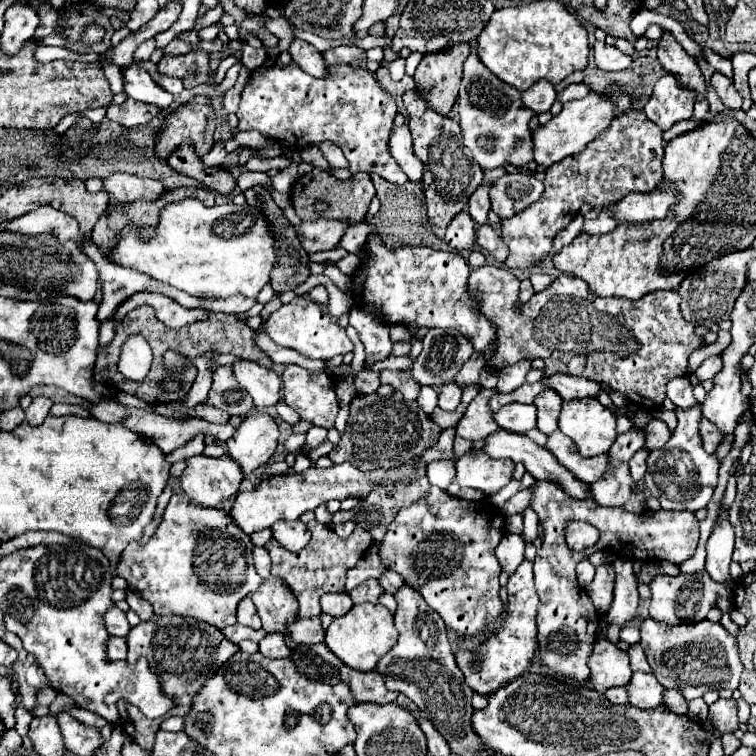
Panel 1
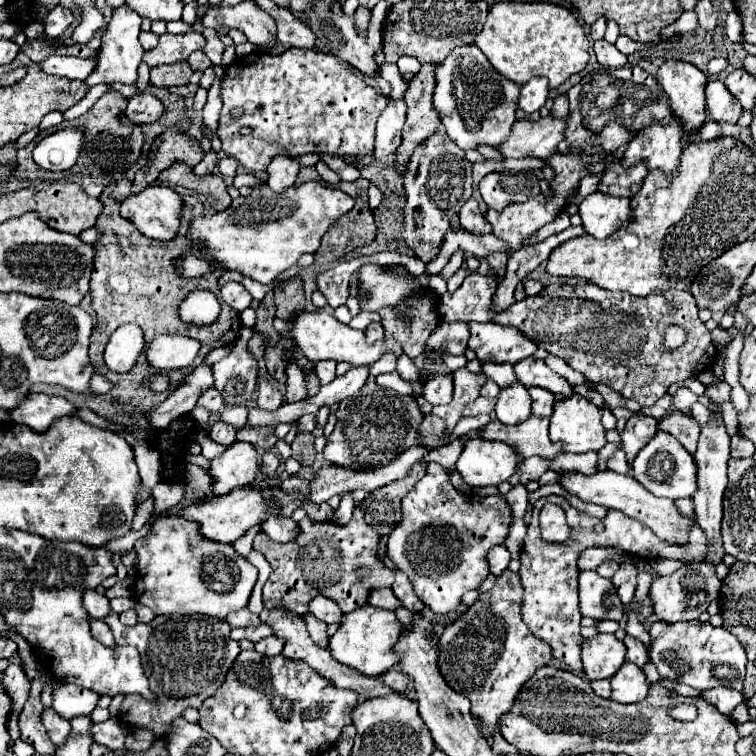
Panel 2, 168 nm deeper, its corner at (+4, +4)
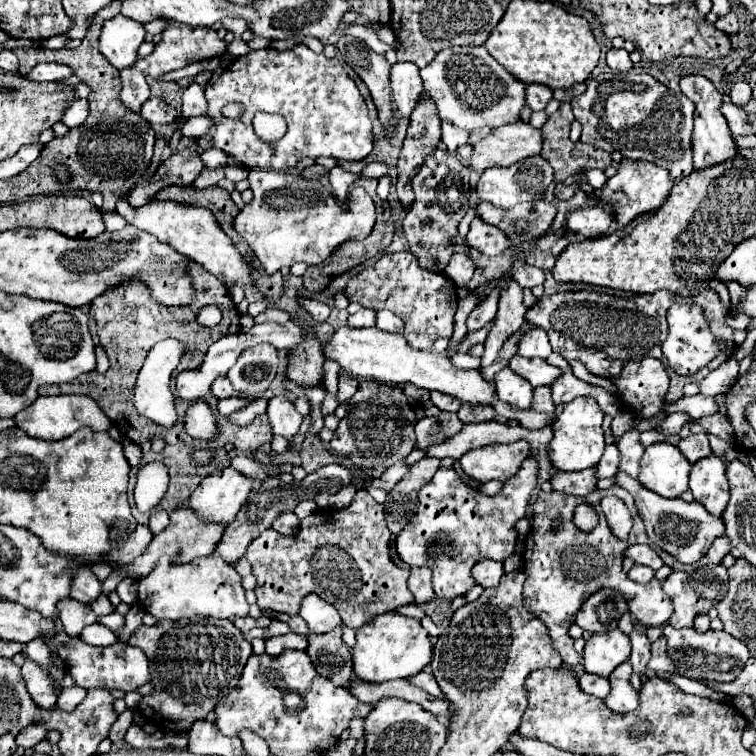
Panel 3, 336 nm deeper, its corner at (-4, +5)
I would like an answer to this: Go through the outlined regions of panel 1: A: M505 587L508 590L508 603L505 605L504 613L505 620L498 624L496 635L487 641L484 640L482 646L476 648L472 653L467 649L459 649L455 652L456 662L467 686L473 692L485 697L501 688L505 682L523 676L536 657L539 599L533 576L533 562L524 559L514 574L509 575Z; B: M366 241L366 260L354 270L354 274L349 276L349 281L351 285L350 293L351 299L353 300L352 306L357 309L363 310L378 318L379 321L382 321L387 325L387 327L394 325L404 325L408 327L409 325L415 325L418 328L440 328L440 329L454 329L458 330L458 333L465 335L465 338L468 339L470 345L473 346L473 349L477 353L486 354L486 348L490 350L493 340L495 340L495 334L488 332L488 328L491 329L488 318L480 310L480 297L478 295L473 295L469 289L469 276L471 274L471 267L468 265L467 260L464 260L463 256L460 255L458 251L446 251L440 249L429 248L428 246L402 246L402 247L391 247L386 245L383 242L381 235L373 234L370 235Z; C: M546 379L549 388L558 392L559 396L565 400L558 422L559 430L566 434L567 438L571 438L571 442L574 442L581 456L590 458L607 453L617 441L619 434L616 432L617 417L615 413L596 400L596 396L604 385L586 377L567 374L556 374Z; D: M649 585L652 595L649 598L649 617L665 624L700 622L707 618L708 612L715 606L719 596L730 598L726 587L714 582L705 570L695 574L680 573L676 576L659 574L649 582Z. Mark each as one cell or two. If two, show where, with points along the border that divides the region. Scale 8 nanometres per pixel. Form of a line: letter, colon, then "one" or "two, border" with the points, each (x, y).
A: one
B: one
C: two, border (595, 398), (579, 397), (565, 401)
D: one

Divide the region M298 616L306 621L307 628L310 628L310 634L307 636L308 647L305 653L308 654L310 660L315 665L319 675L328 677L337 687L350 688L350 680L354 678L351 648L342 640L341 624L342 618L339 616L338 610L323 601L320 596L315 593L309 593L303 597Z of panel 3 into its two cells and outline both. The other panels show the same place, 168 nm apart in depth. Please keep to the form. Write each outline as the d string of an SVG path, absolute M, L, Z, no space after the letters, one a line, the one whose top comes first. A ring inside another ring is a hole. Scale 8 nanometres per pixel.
M309 593L303 597L297 614L302 617L303 621L306 621L307 628L310 628L310 634L328 633L342 624L338 610L315 593Z
M334 628L333 631L324 634L308 634L307 640L308 647L305 649L305 653L314 663L319 675L328 677L337 687L349 689L350 680L354 678L352 655L351 648L348 648L348 645L342 640L341 628Z

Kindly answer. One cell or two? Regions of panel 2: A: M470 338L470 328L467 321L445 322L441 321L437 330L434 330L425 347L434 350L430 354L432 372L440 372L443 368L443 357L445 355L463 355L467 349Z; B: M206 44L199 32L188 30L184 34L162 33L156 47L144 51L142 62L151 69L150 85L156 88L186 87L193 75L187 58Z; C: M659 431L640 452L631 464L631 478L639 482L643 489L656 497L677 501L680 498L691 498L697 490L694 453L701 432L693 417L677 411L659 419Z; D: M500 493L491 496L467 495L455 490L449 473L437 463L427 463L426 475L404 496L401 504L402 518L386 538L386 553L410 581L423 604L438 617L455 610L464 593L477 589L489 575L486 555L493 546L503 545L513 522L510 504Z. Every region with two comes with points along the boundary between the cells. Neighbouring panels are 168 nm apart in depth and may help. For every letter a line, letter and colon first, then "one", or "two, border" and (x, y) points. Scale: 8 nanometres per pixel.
A: one
B: two, border (186, 61), (180, 60), (174, 63), (156, 65), (151, 69)
C: two, border (659, 431), (668, 432), (693, 455)
D: one

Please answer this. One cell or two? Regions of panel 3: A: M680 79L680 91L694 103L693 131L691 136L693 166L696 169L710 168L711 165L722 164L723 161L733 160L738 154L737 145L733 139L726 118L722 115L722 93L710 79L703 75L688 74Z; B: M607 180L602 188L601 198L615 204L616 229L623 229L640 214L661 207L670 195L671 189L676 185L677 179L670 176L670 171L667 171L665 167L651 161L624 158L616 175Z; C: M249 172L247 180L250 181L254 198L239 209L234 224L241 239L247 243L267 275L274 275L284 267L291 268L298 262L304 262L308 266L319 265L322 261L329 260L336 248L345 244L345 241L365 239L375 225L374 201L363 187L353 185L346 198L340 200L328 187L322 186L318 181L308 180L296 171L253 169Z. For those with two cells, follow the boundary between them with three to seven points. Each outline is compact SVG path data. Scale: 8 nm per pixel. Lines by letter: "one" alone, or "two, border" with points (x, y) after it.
A: one
B: one
C: one

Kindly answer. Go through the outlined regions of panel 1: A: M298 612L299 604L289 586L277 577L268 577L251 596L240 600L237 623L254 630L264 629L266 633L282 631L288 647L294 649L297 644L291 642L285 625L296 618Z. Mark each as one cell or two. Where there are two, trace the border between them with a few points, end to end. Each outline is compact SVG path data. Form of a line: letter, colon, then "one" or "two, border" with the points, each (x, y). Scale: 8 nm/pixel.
A: two, border (250, 596), (260, 618), (262, 628)

